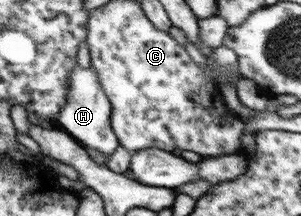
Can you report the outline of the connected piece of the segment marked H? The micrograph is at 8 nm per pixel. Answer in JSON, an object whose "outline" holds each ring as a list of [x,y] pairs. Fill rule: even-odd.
{"outline":[[[76,63],[70,69],[67,85],[66,104],[58,113],[59,126],[82,146],[99,150],[110,158],[119,142],[111,127],[111,102],[102,88],[97,70],[92,65],[83,68]]]}

